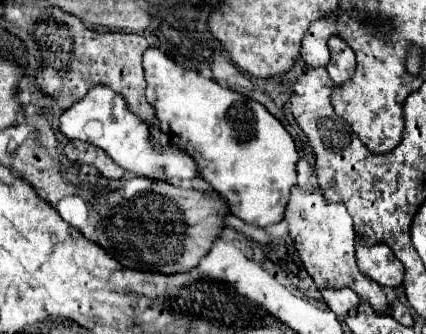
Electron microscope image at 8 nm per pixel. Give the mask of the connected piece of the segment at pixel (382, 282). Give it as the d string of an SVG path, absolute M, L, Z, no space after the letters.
M355 240L355 248L357 248L357 266L361 274L375 280L379 286L387 288L397 288L403 284L405 268L393 256L389 246L385 244L365 246L361 244L361 240Z

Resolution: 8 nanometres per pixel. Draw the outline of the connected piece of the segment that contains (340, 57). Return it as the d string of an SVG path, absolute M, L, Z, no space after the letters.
M333 36L329 40L329 50L331 50L331 60L327 64L329 76L335 84L343 84L347 82L353 72L355 72L355 56L353 50L337 36Z

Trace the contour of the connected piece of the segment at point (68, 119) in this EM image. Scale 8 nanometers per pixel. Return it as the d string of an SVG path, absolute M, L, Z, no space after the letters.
M93 86L83 100L73 104L59 118L59 132L67 140L83 140L103 148L121 168L137 176L157 178L157 180L183 180L195 178L197 164L183 150L175 146L153 146L151 126L145 124L139 116L129 112L125 100L113 92L109 86Z

